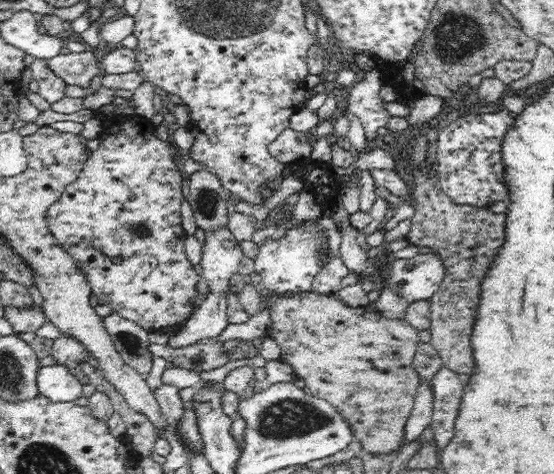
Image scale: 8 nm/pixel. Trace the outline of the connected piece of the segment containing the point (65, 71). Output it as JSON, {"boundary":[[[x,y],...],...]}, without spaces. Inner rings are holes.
{"boundary":[[[91,46],[79,53],[64,51],[46,62],[50,66],[50,72],[54,72],[54,75],[67,84],[87,86],[91,79],[101,72]]]}

